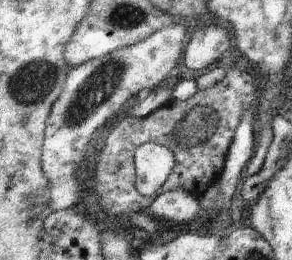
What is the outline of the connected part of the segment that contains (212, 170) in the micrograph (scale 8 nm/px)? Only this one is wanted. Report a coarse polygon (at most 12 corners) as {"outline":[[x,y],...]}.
{"outline":[[255,77],[218,85],[123,114],[90,160],[95,211],[149,212],[139,147],[175,153],[163,191],[197,198],[220,181]]}

